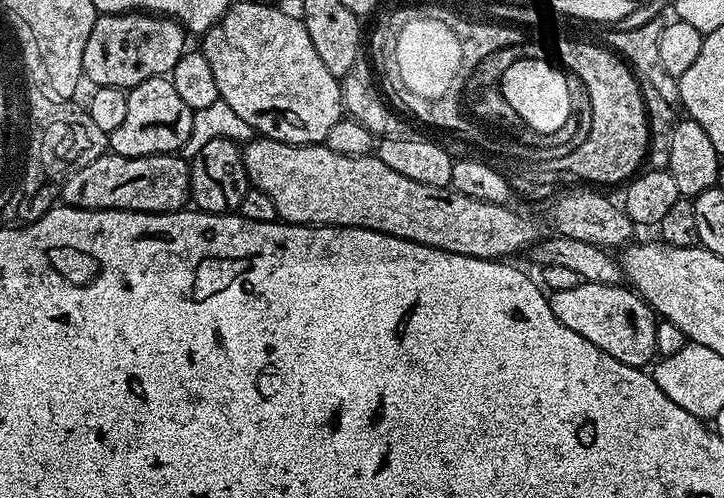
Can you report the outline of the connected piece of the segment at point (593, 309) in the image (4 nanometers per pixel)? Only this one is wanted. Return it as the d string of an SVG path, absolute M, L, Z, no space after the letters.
M587 282L577 285L577 288L564 288L561 292L551 293L552 313L558 322L575 328L582 338L594 342L594 346L610 354L610 358L626 362L626 366L644 368L651 365L656 356L658 317L647 302L624 286Z

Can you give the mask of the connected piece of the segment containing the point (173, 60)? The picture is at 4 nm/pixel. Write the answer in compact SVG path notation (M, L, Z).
M138 10L101 13L86 42L83 55L85 79L95 87L131 90L142 81L171 73L185 51L184 39L184 29L171 17L157 17Z

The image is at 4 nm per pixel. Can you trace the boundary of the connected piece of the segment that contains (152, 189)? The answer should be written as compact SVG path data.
M105 154L90 166L82 166L62 184L62 200L70 208L118 208L130 212L175 212L185 207L189 199L188 166L189 161L183 155L169 154L166 156L118 156Z

